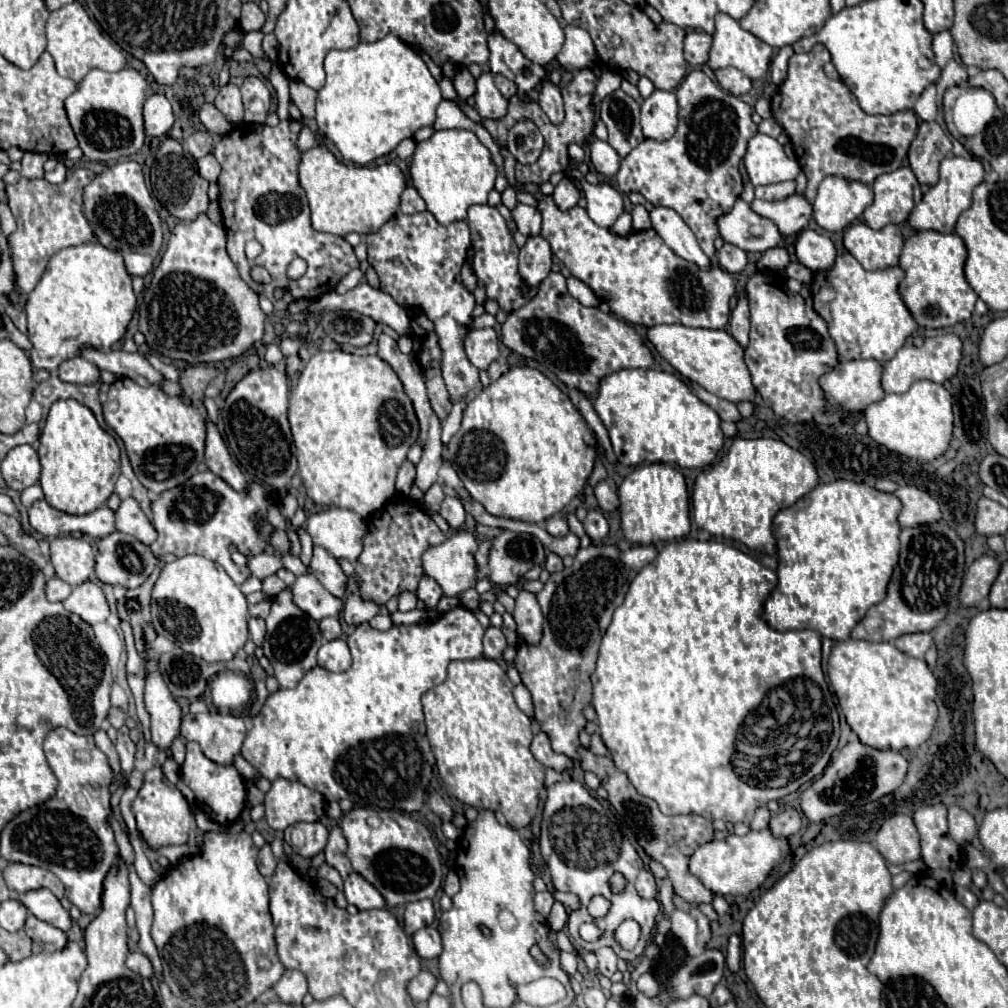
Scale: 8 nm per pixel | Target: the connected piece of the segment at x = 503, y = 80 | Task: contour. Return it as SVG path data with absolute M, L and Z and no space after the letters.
M495 75L495 85L497 85L497 89L501 91L501 95L505 99L511 99L517 93L517 85L513 81L509 81L507 77L503 77L503 75Z

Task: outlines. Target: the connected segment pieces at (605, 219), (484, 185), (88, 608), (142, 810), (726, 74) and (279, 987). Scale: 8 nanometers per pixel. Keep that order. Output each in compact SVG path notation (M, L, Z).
M569 159L569 165L565 170L566 176L575 177L580 183L585 199L587 199L587 213L589 217L599 225L599 227L611 227L617 217L623 213L623 197L619 191L615 191L611 185L601 183L601 185L591 185L585 180L574 165L572 159Z
M445 129L435 131L427 141L417 143L409 173L413 187L427 205L427 211L433 213L441 225L449 225L455 221L465 221L469 205L487 203L487 195L495 185L497 167L489 149L473 131Z
M85 581L79 587L73 589L73 593L63 601L65 609L69 613L79 615L85 623L95 625L109 617L109 605L105 601L105 595L101 587L93 581Z
M153 767L151 771L145 773L143 787L139 789L139 795L133 801L131 809L137 819L137 829L141 831L145 843L151 849L159 849L165 845L185 845L189 829L195 825L187 799L181 795L181 791L173 783L169 783L163 777L161 767Z
M725 67L725 69L717 69L715 71L715 77L717 77L717 81L719 81L719 85L725 89L725 91L729 91L729 93L733 93L733 95L745 95L749 89L751 89L751 79L745 75L745 73L741 73L739 69L735 69L735 67Z
M286 969L283 977L275 983L273 991L279 995L283 1003L301 1005L307 993L307 977L297 969Z

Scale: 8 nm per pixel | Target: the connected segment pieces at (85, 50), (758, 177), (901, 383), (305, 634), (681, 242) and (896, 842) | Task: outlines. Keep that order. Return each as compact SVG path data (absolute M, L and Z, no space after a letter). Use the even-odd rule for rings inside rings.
M69 3L61 9L53 11L47 19L47 51L51 53L57 73L63 77L69 77L73 81L81 81L91 69L103 69L103 71L119 71L125 67L125 57L121 49L113 43L109 43L97 25L91 21L87 11L81 7L81 3Z
M757 133L745 153L745 169L753 185L771 185L795 179L801 171L795 159L789 159L783 147L769 135Z
M953 333L937 335L937 337L927 337L925 343L919 347L915 345L903 345L897 355L883 363L883 375L881 375L881 387L885 393L905 393L915 381L929 379L935 383L945 383L957 373L961 361L961 341Z
M283 589L271 601L271 613L267 617L267 635L261 645L265 657L275 669L275 677L281 687L295 687L297 681L317 665L317 651L321 647L319 623L303 613L291 599L291 591Z
M653 207L651 209L651 223L653 229L659 233L659 237L683 259L699 265L701 269L707 269L711 265L711 259L701 251L697 245L697 239L693 237L693 231L685 221L681 221L679 213L673 213L669 207Z
M891 815L883 821L875 837L879 853L893 865L901 865L921 857L919 833L909 815Z

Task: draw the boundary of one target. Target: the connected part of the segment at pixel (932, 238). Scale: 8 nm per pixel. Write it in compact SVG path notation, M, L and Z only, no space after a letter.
M917 231L905 241L899 259L899 267L905 271L905 279L899 283L899 295L919 327L953 327L971 317L977 295L963 275L965 257L965 243L955 233L943 235L937 231Z

